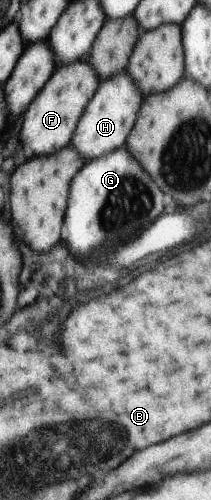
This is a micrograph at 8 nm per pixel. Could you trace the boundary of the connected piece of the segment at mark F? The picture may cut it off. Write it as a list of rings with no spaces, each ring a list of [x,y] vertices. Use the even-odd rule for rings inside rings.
[[[75,60],[67,66],[56,66],[47,86],[31,102],[29,112],[24,114],[20,144],[29,146],[37,156],[53,156],[57,150],[68,146],[83,108],[100,84],[101,80],[97,72],[86,60]]]

